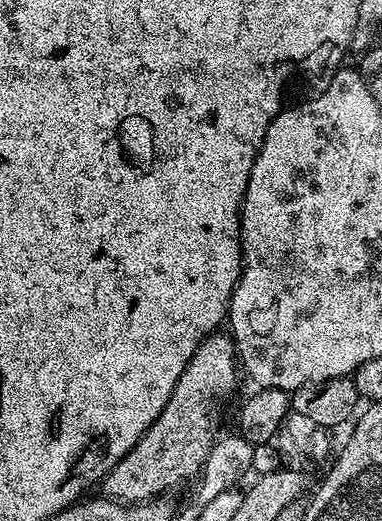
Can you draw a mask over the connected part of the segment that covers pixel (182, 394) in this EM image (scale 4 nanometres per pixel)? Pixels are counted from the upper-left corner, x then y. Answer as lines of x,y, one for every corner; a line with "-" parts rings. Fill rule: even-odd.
211,335
202,340
200,347
184,367
184,371
164,407
164,411
160,411
156,423
152,423
152,427
148,427
148,431
144,431
144,435
136,443
136,447
132,447
128,451
128,455
124,455
120,459
120,463
116,463
112,467
112,471
108,471
102,478
100,482
101,492
110,500
123,503
153,501
169,494
166,493
169,489
184,484
189,477
194,479
201,474
202,465
208,459
209,449
214,445
220,433
220,430
218,430
218,416
222,413
222,404
225,403
226,396
229,395
230,388
233,387
238,373
240,377
238,350
234,348
233,336
218,336

